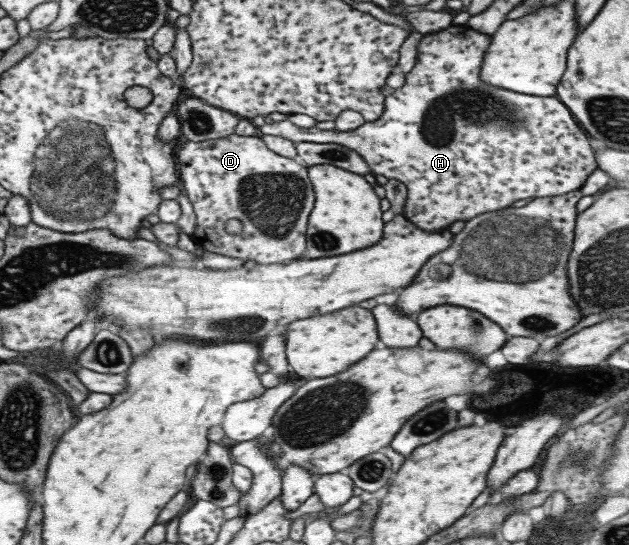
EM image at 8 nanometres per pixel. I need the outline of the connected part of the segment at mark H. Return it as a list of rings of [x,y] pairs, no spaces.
[[[452,24],[441,31],[425,34],[416,47],[416,60],[414,66],[408,73],[404,74],[404,82],[391,93],[384,97],[384,108],[381,115],[376,121],[364,121],[363,125],[352,129],[351,131],[319,130],[315,126],[311,128],[297,127],[288,120],[263,124],[257,127],[261,135],[274,135],[294,144],[297,142],[313,142],[313,143],[334,143],[344,145],[352,149],[365,161],[370,173],[375,175],[383,175],[387,179],[396,179],[405,185],[406,198],[402,207],[403,217],[408,219],[417,228],[426,232],[437,232],[448,228],[454,221],[467,221],[480,213],[497,212],[500,209],[509,207],[514,201],[519,199],[527,199],[527,197],[555,197],[575,190],[578,190],[586,177],[598,167],[595,161],[593,150],[589,147],[588,136],[580,125],[574,120],[571,112],[563,105],[556,96],[539,97],[530,96],[505,89],[497,89],[493,85],[487,85],[480,80],[479,72],[481,67],[481,59],[483,53],[489,45],[489,35],[483,35],[467,25]]]

